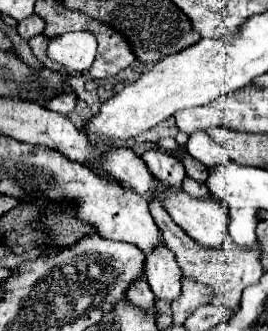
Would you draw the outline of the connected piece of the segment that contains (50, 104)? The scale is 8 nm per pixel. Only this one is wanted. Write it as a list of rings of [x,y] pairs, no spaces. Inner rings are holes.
[[[73,93],[58,95],[51,97],[51,99],[45,103],[45,109],[57,111],[57,113],[69,113],[69,111],[73,111],[75,101],[77,101],[77,95]]]

